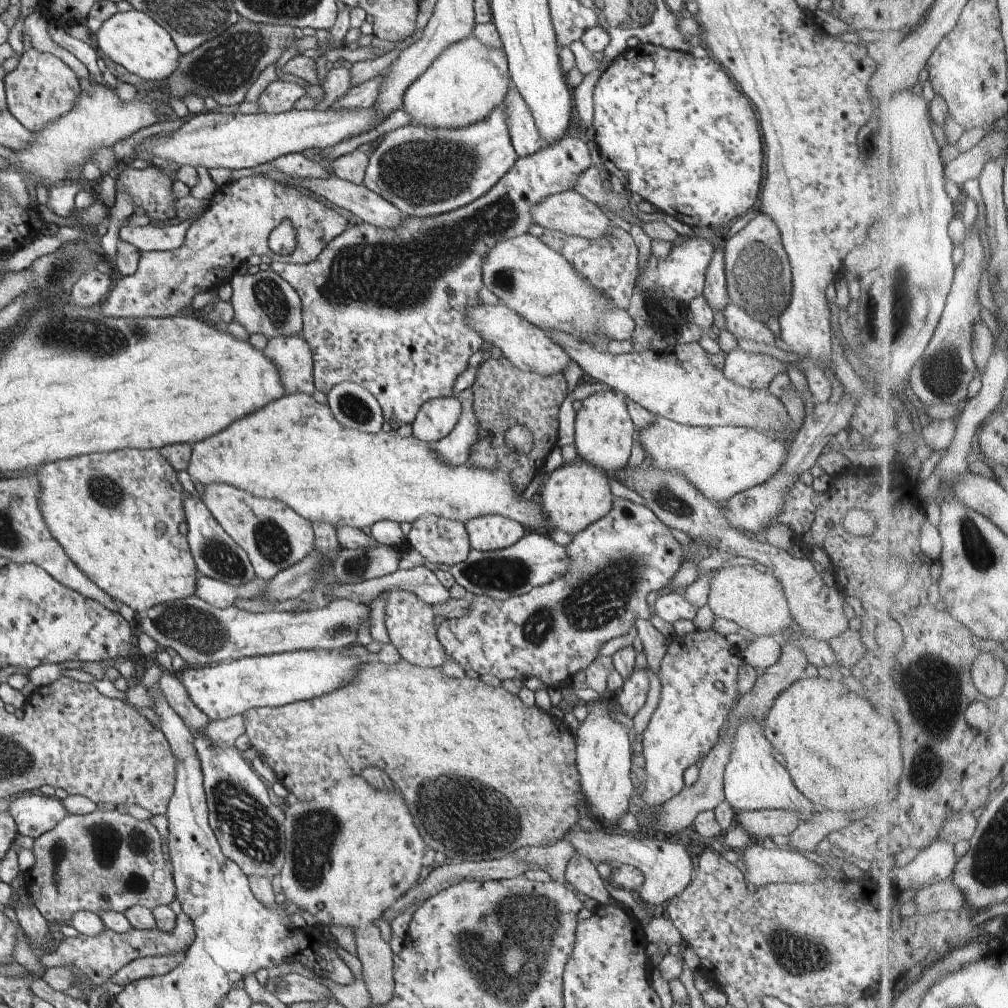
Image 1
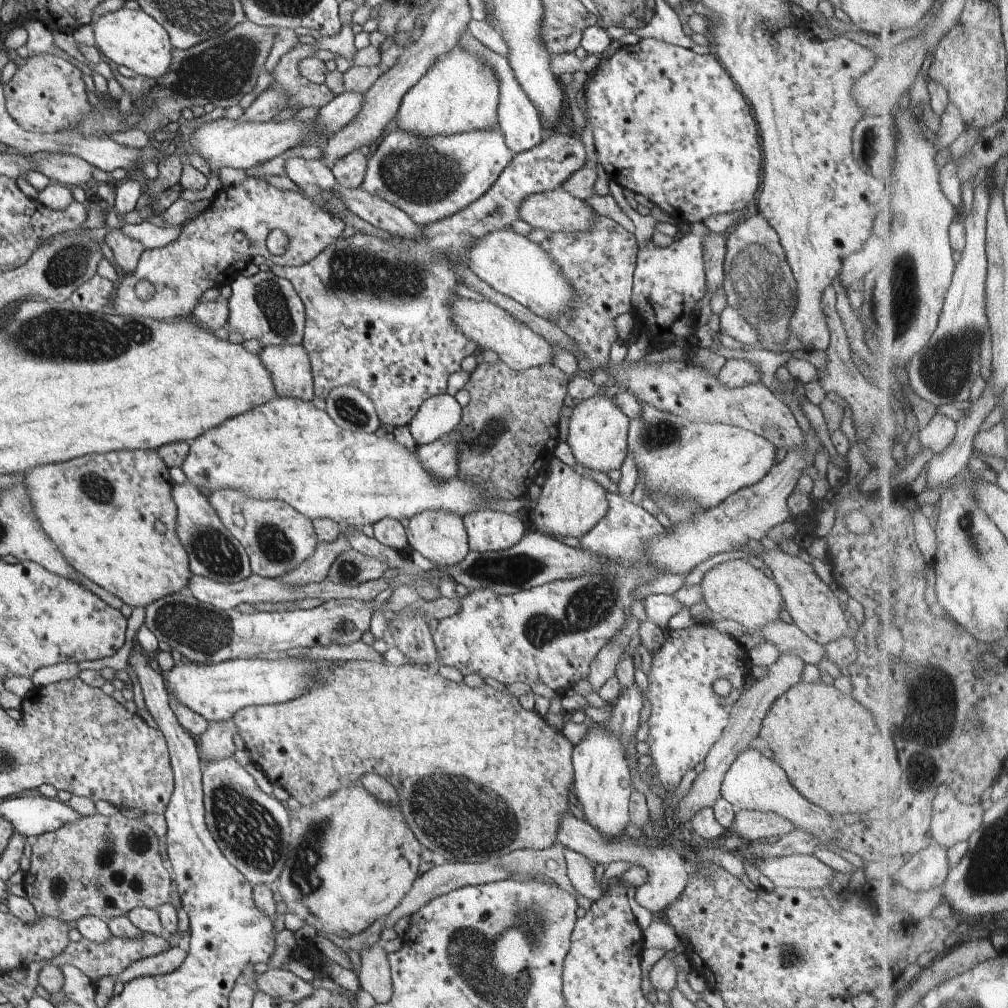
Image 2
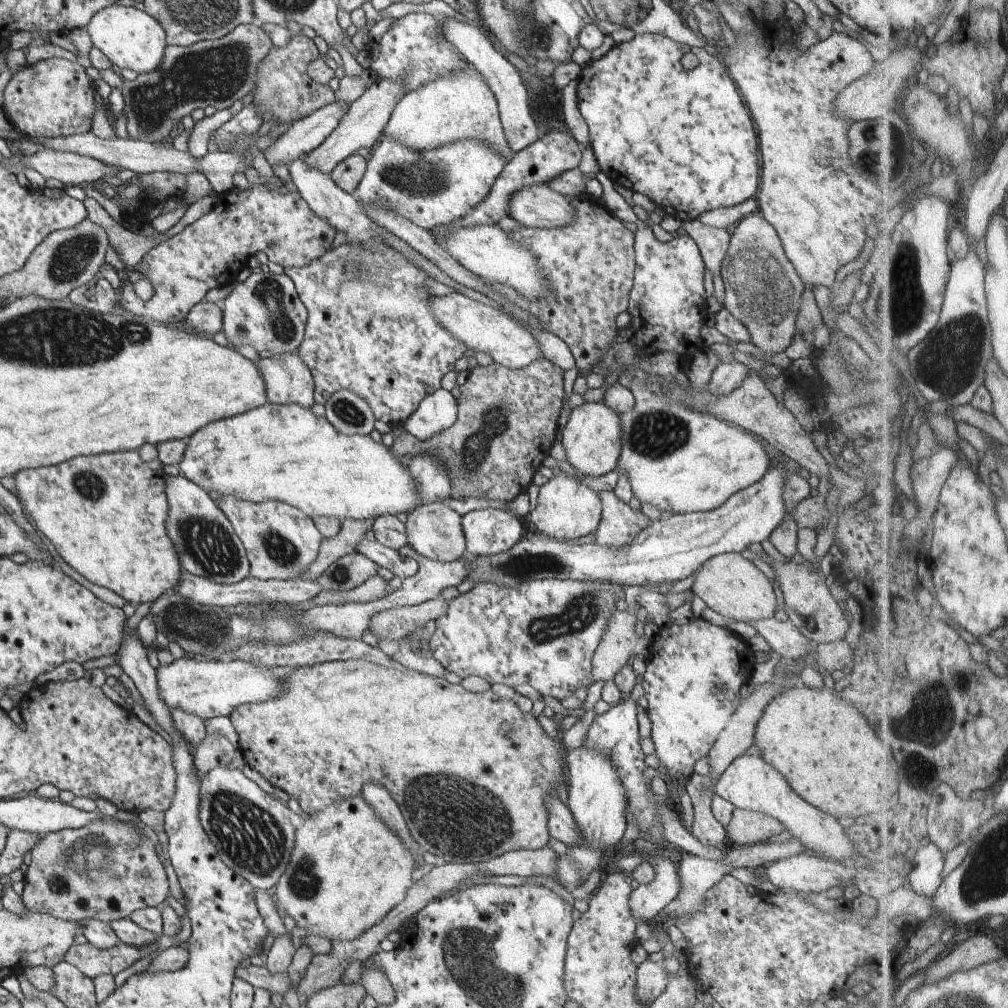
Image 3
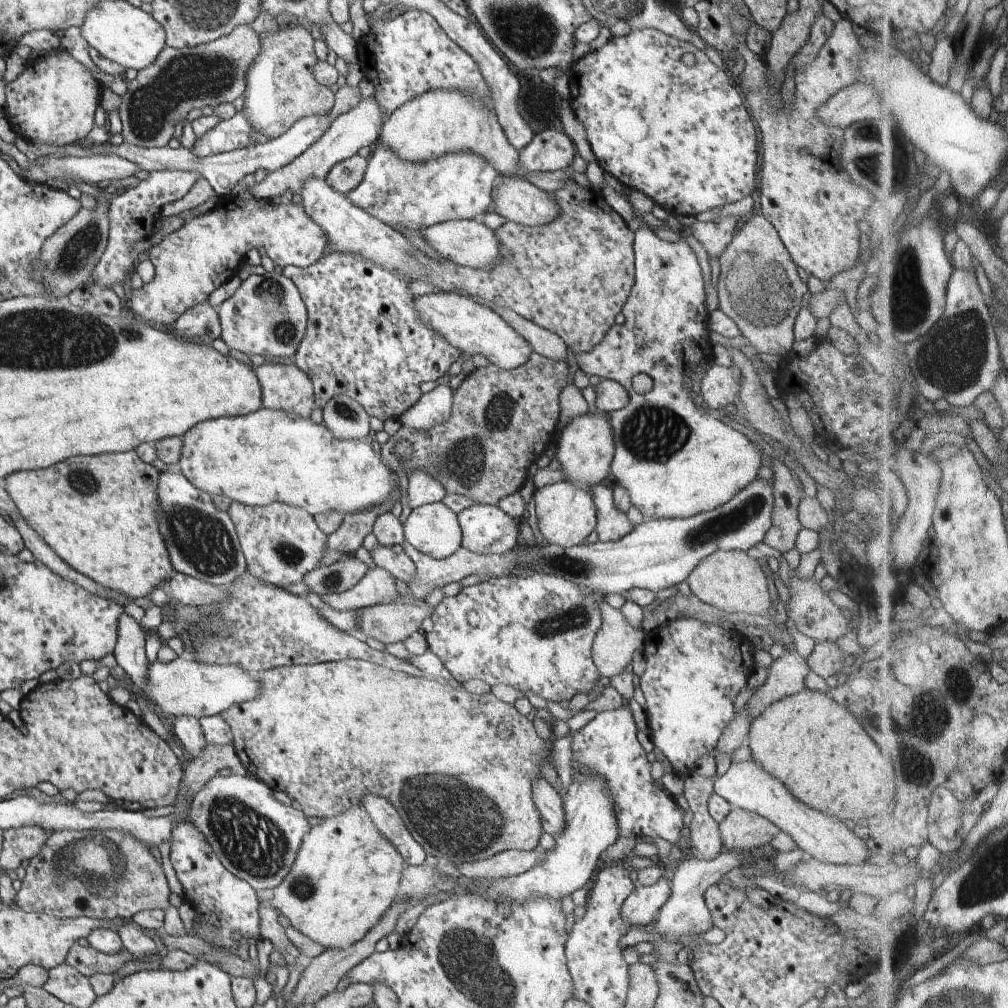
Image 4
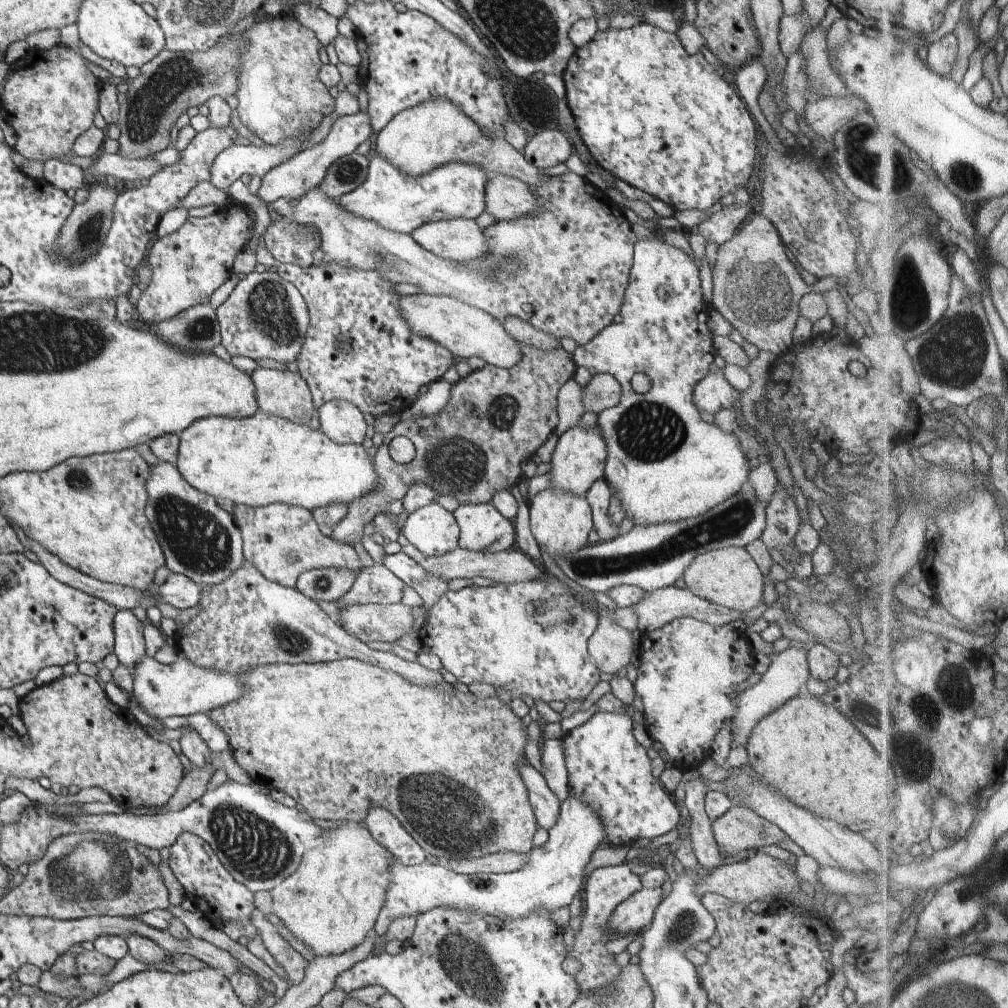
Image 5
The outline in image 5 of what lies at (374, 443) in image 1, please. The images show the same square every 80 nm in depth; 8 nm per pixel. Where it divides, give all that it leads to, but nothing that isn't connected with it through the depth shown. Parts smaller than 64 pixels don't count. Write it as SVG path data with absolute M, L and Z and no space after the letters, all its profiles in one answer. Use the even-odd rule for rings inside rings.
M258 411L254 416L248 418L232 418L232 417L215 417L209 416L195 420L190 426L187 426L179 434L180 448L177 454L175 467L180 471L186 482L190 483L196 490L209 494L214 498L222 498L222 500L232 500L236 505L246 505L250 507L266 506L272 503L284 503L286 505L294 505L307 508L312 512L315 508L326 506L330 503L348 503L364 496L366 493L377 489L379 485L378 475L375 473L373 460L368 458L367 445L339 445L332 442L320 430L314 431L309 428L308 422L294 422L268 414L264 411Z

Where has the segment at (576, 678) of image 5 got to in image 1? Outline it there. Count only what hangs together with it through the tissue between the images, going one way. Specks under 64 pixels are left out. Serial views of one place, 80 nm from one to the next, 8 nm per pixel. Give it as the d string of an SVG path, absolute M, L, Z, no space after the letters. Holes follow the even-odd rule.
M615 496L613 500L612 510L606 516L587 526L582 532L575 534L571 544L565 549L571 558L571 562L569 563L571 569L565 575L554 579L548 584L532 588L530 592L513 596L503 601L494 600L488 595L470 595L469 599L471 603L465 615L443 620L440 626L438 626L436 636L440 644L444 647L447 658L446 663L456 661L465 671L474 670L474 672L478 672L482 676L489 674L490 676L494 676L494 678L498 678L501 682L510 679L513 681L524 681L529 676L534 676L534 678L542 680L543 684L545 686L547 685L547 687L551 686L561 689L565 685L570 684L572 676L578 670L585 671L587 666L592 664L595 658L598 658L601 646L605 642L625 635L629 631L629 628L639 626L638 622L640 620L648 620L654 614L650 604L650 592L658 592L660 588L666 587L685 558L680 544L676 541L669 528L646 505L637 504L630 501L630 499L623 499L618 496Z

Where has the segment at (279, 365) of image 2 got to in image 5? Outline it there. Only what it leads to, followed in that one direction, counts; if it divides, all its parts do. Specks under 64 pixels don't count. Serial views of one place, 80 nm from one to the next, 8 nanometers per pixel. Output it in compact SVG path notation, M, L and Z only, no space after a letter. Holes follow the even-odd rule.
M261 367L251 375L260 411L296 422L309 422L316 414L306 381L289 370Z

